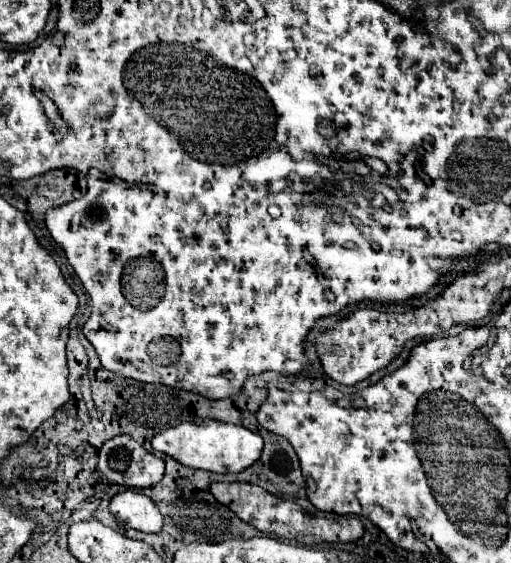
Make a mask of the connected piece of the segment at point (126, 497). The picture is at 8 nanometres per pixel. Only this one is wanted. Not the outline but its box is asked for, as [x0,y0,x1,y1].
[110,490,164,532]

